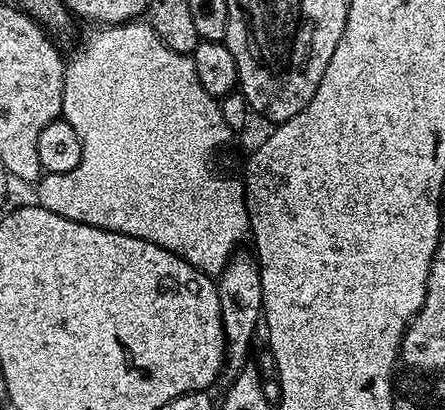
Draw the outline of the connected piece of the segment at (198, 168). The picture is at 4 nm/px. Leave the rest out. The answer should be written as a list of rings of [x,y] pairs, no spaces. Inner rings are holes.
[[[127,22],[113,26],[95,27],[95,32],[82,44],[82,57],[78,64],[69,65],[68,72],[72,77],[72,92],[74,88],[74,112],[67,111],[64,119],[82,136],[82,161],[76,170],[68,173],[68,178],[42,178],[37,181],[37,203],[43,208],[52,210],[52,214],[60,214],[69,220],[81,224],[91,224],[109,232],[119,232],[132,238],[140,238],[152,242],[169,252],[175,252],[184,262],[188,262],[196,270],[206,276],[217,277],[226,268],[226,263],[234,255],[238,244],[248,236],[250,215],[246,213],[246,189],[241,183],[221,176],[214,169],[214,155],[229,142],[232,129],[224,122],[219,101],[200,86],[200,78],[196,78],[196,66],[193,55],[177,52],[167,46],[146,22]]]

